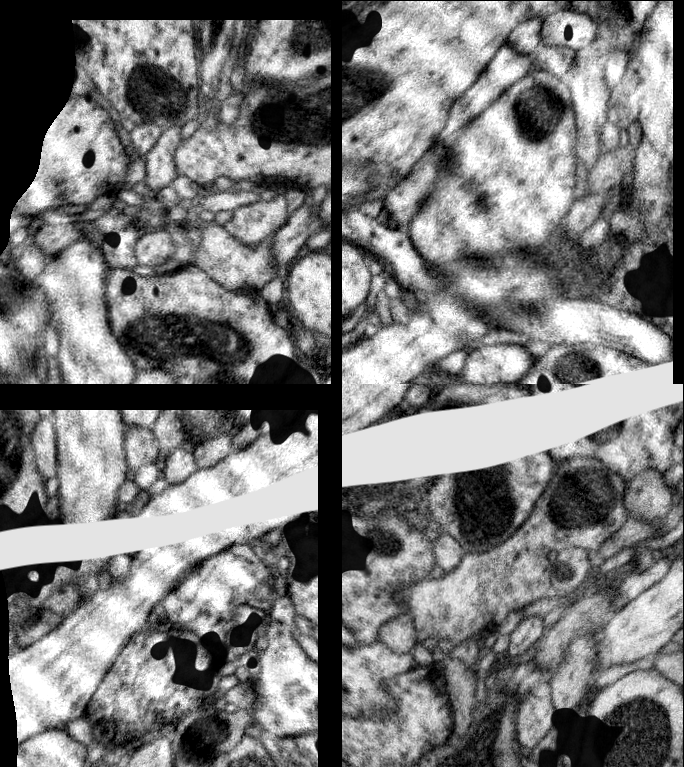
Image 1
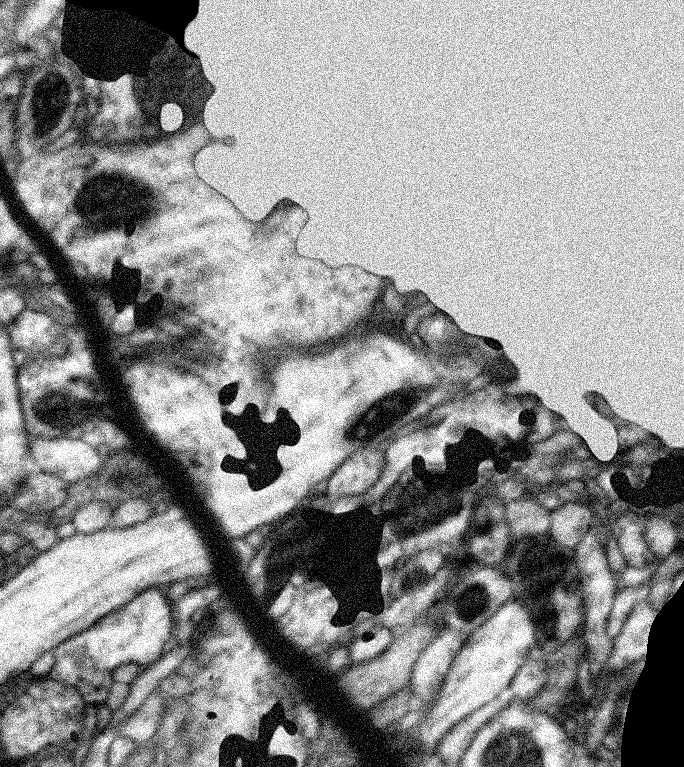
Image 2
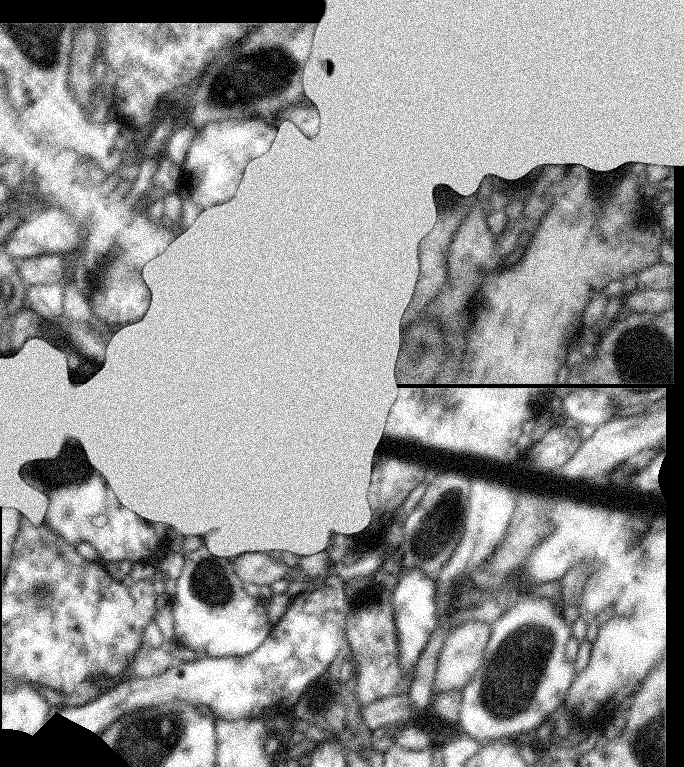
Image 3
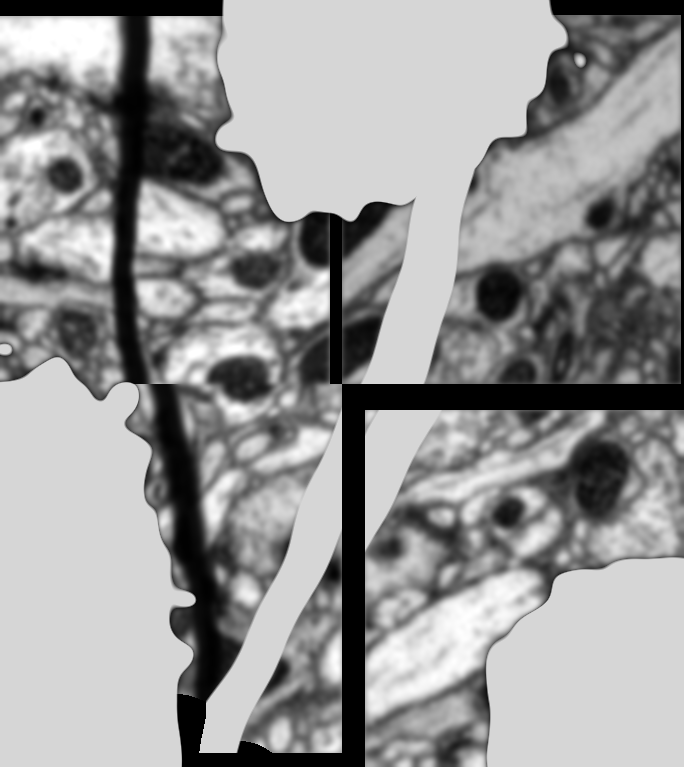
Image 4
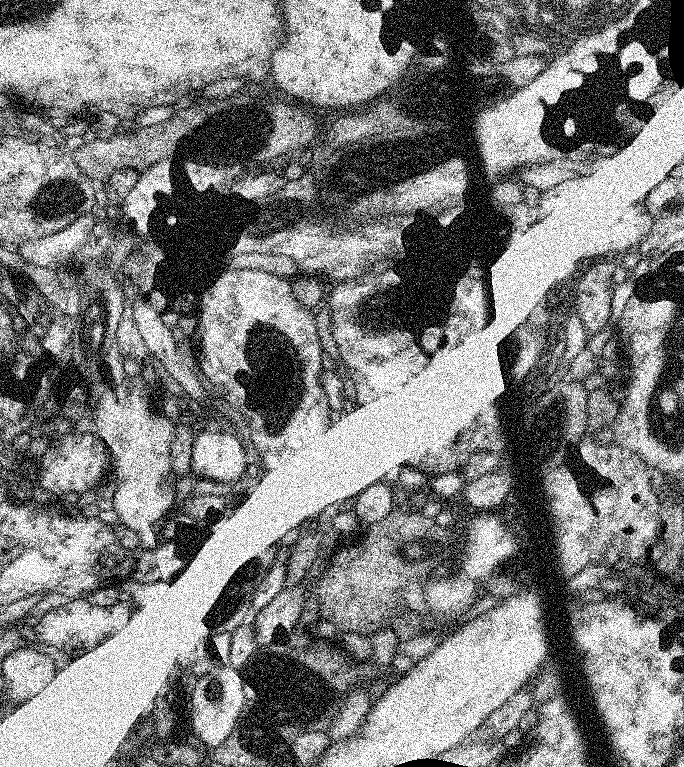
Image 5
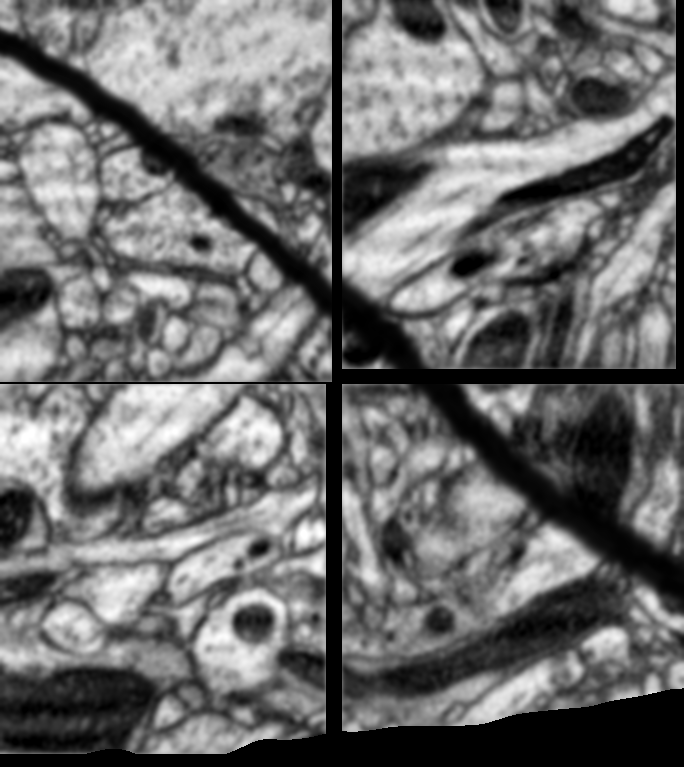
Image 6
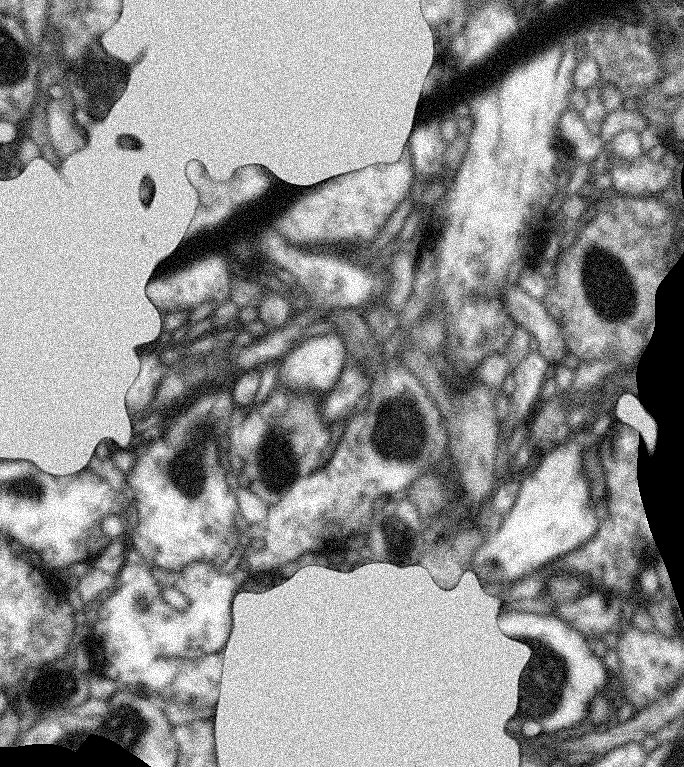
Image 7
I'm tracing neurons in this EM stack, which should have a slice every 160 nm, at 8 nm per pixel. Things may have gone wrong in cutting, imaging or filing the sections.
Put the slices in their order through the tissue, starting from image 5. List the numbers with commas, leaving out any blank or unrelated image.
5, 4, 6, 2, 1, 7, 3

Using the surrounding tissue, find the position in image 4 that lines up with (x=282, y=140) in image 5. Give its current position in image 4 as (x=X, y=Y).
(x=251, y=180)

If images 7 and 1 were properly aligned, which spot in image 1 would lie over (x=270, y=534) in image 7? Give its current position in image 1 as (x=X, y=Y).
(x=447, y=622)

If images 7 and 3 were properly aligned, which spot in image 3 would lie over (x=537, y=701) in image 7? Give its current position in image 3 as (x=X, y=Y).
(x=520, y=698)

